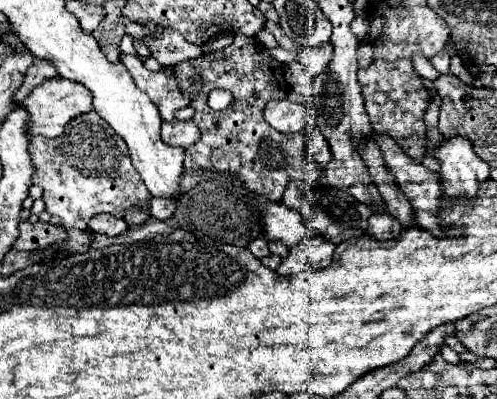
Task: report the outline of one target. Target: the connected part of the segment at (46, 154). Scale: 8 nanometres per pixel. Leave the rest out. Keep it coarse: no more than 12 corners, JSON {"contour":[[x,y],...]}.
{"contour":[[96,111],[32,137],[46,211],[86,229],[152,195]]}

